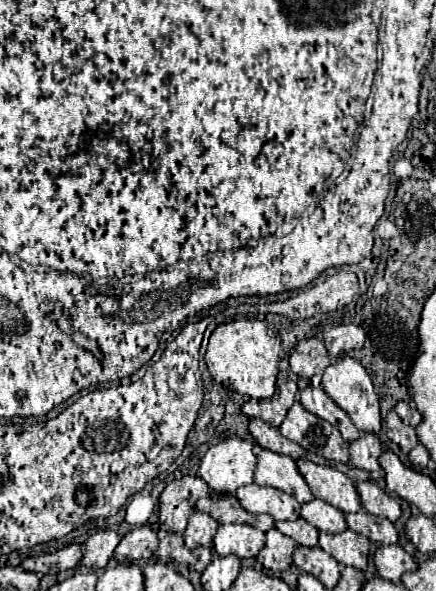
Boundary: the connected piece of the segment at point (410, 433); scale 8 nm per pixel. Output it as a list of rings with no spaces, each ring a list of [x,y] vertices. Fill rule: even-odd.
[[[393,409],[387,413],[385,421],[389,427],[387,437],[397,444],[403,453],[408,454],[418,444],[415,429],[405,425]]]

